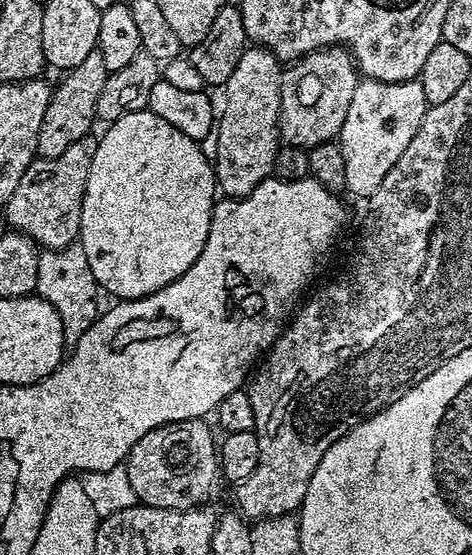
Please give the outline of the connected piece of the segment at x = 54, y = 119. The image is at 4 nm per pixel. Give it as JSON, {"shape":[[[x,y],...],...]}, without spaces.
{"shape":[[[95,49],[85,56],[77,68],[66,71],[63,78],[51,92],[51,103],[45,108],[45,120],[41,120],[41,132],[37,132],[38,157],[52,158],[61,156],[65,148],[77,144],[77,140],[88,137],[92,133],[91,125],[96,125],[97,96],[101,96],[101,88],[105,88],[105,80],[109,71],[105,68],[105,60],[101,60],[101,52]]]}

